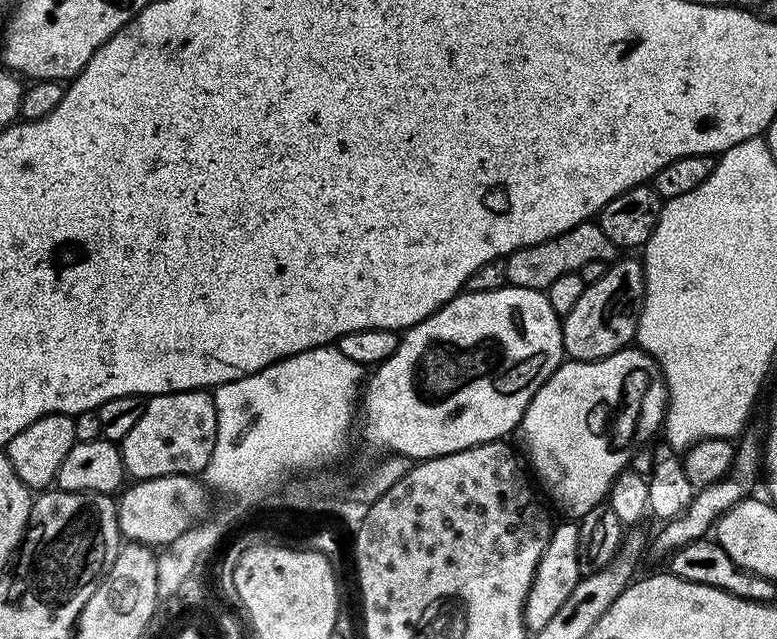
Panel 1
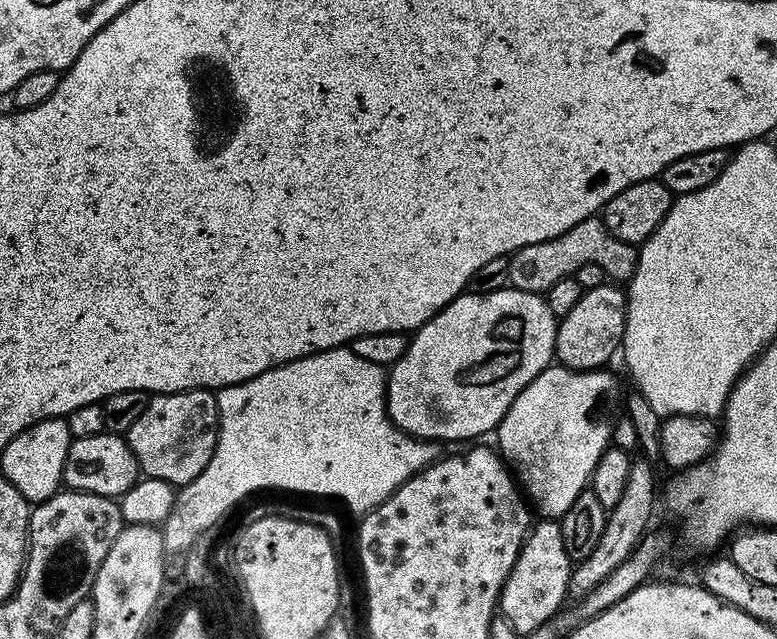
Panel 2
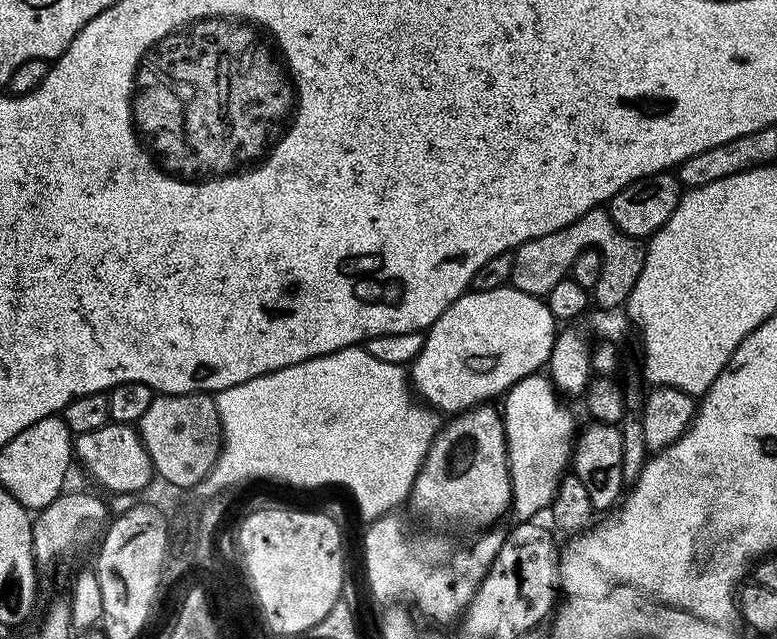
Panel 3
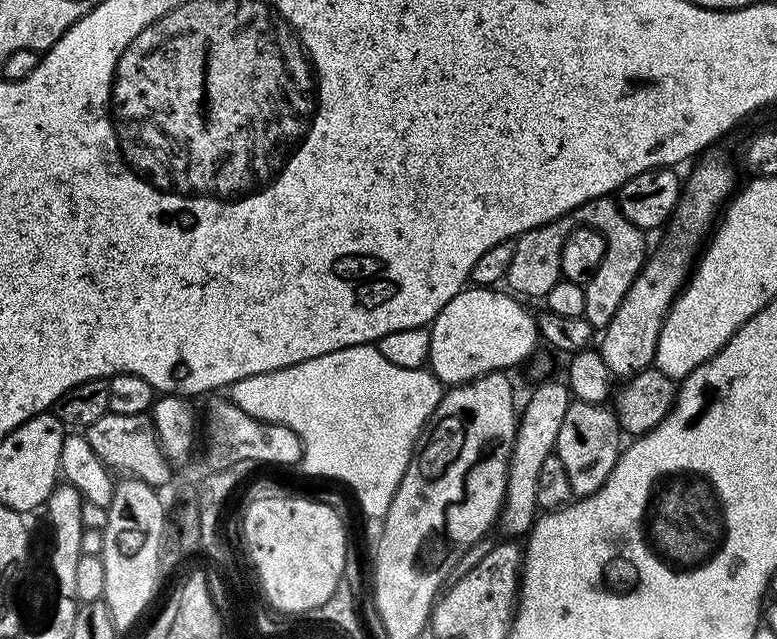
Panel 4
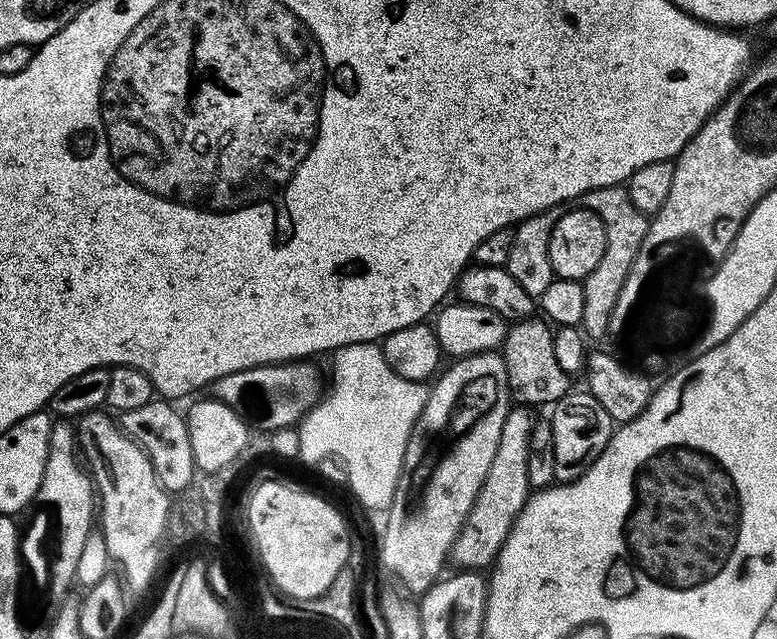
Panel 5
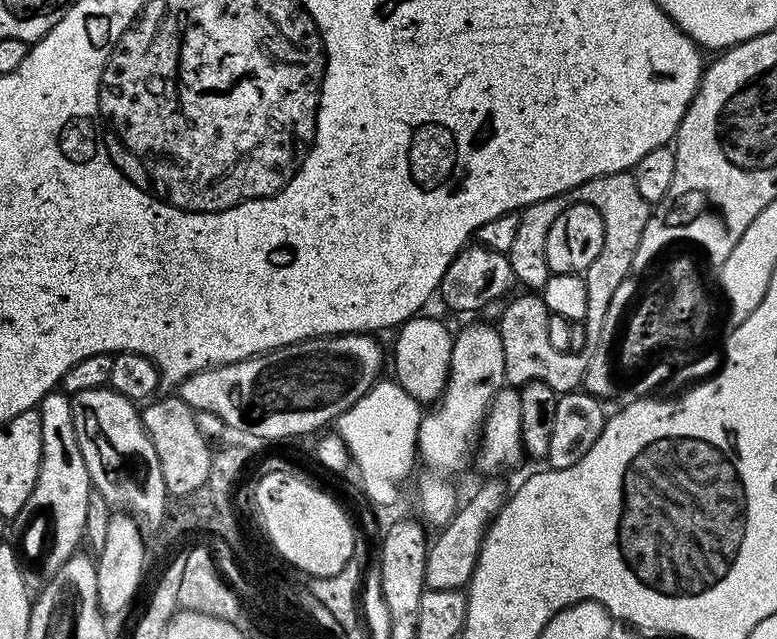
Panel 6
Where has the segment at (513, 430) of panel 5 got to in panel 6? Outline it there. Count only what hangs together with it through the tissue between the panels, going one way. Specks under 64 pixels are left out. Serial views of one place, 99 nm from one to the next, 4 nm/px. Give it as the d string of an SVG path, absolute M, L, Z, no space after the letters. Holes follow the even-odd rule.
M488 478L484 485L457 507L456 513L450 518L448 524L439 529L440 532L428 545L428 557L424 567L424 587L434 590L460 590L467 585L472 577L480 547L484 541L484 534L493 518L500 513L506 499L506 491L499 484L499 479Z

